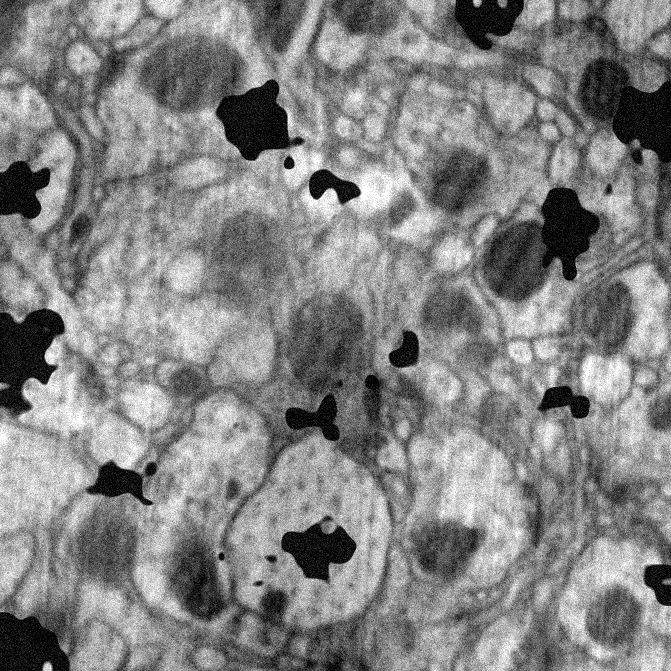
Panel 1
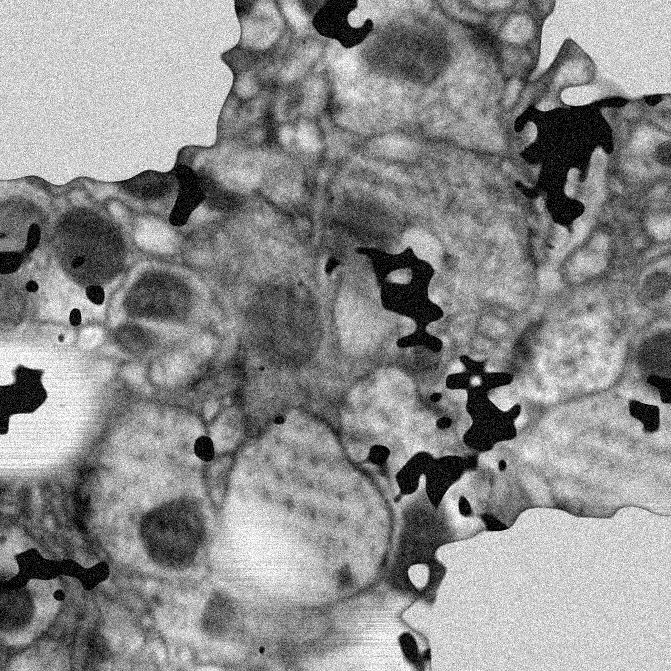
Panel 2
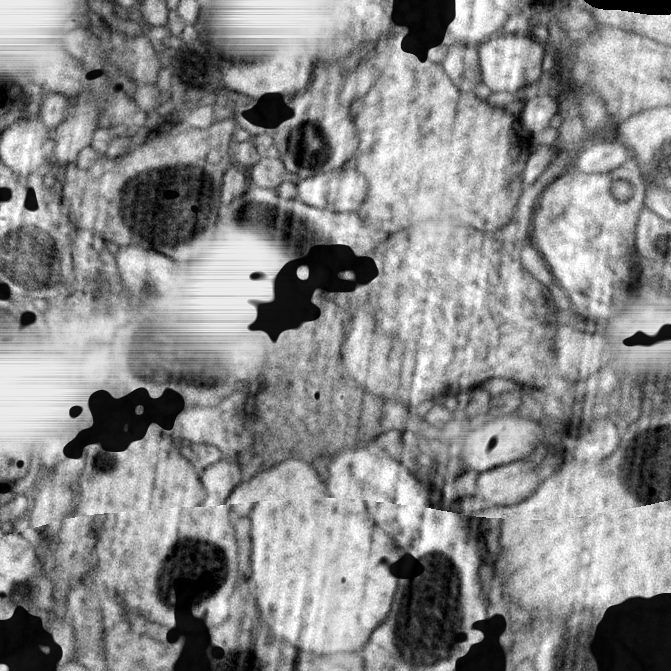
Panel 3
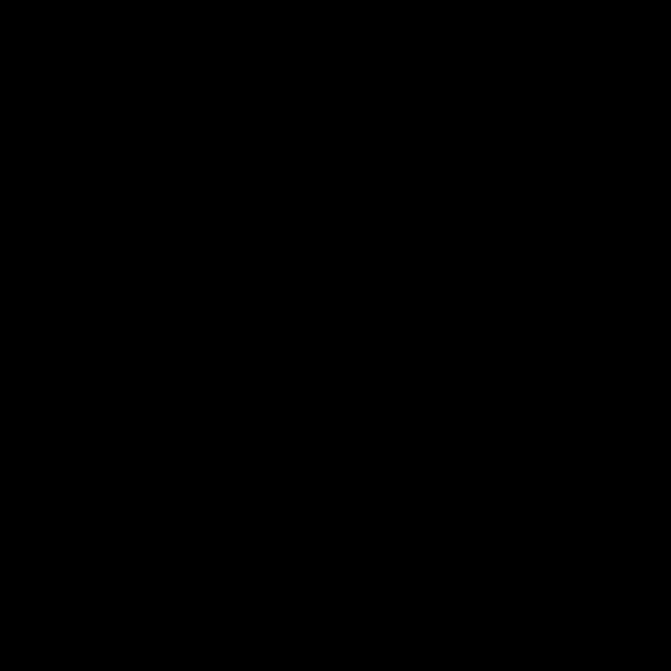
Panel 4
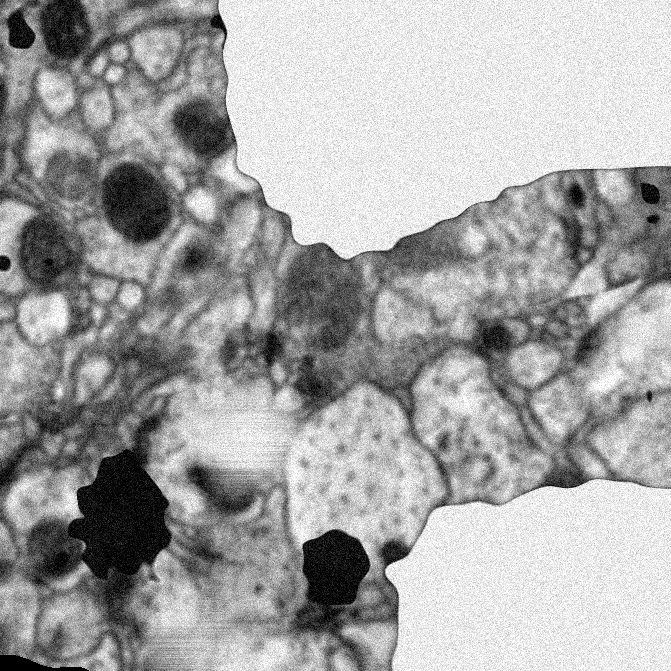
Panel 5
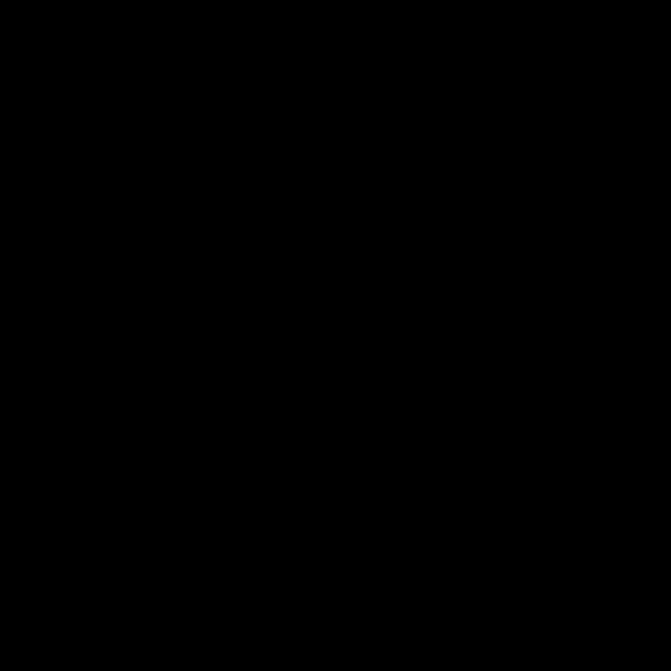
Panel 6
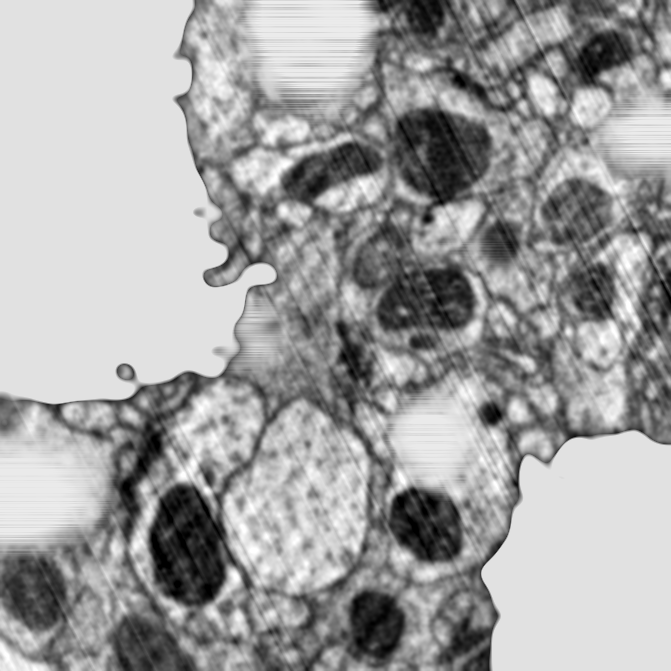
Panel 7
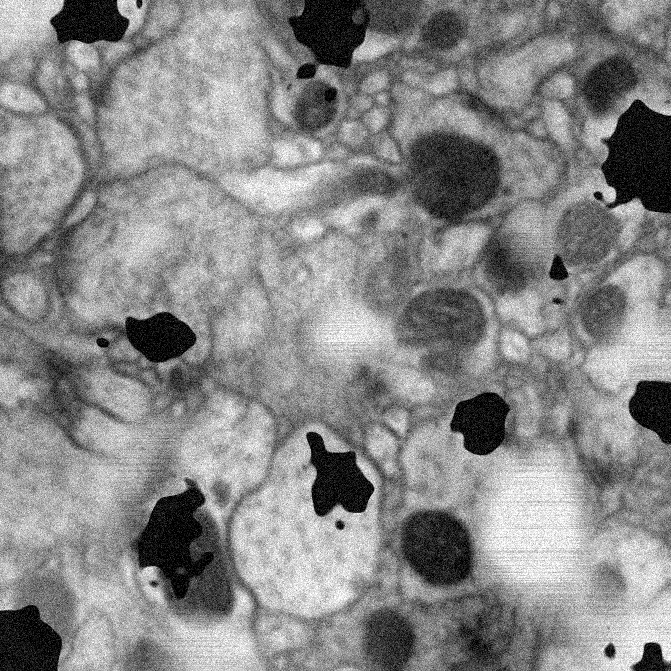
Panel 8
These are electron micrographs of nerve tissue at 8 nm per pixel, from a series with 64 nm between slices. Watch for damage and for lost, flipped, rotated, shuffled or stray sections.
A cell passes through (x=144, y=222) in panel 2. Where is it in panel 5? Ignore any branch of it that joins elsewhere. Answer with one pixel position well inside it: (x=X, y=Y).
(x=200, y=203)

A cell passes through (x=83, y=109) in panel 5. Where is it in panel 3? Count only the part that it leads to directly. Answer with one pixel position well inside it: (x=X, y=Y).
(x=96, y=49)

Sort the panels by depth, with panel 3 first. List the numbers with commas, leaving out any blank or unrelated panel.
3, 7, 8, 2, 1, 5

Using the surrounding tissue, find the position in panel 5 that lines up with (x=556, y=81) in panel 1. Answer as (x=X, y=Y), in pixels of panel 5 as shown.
(x=111, y=22)

